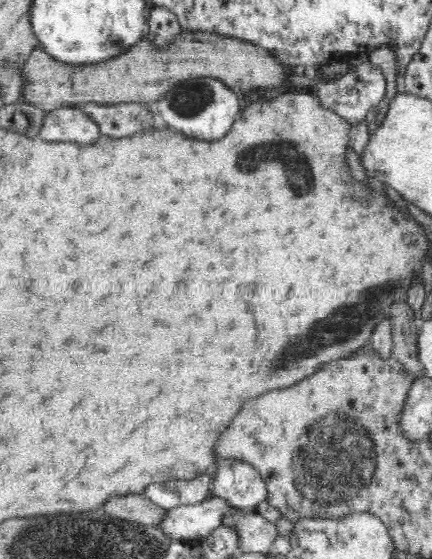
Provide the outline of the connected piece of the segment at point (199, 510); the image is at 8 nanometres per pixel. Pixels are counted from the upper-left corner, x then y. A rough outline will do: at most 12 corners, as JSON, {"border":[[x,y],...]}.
{"border":[[212,495],[167,510],[156,526],[168,539],[206,539],[234,509]]}

